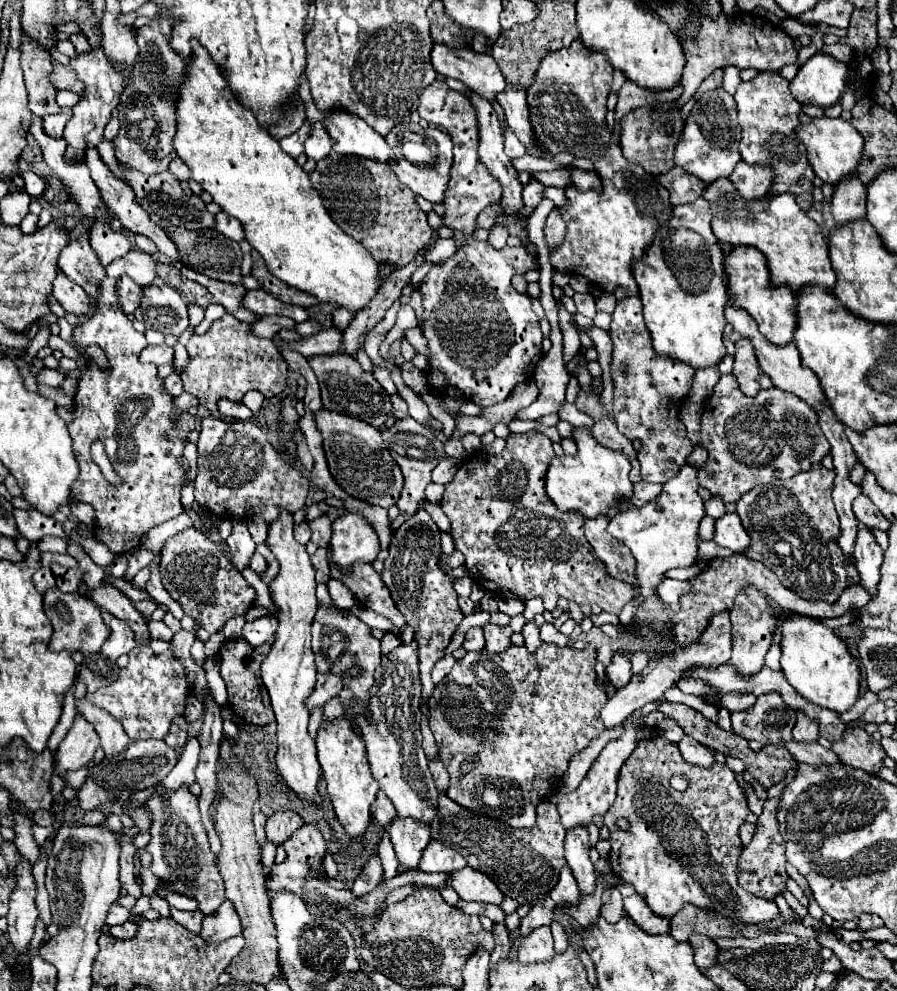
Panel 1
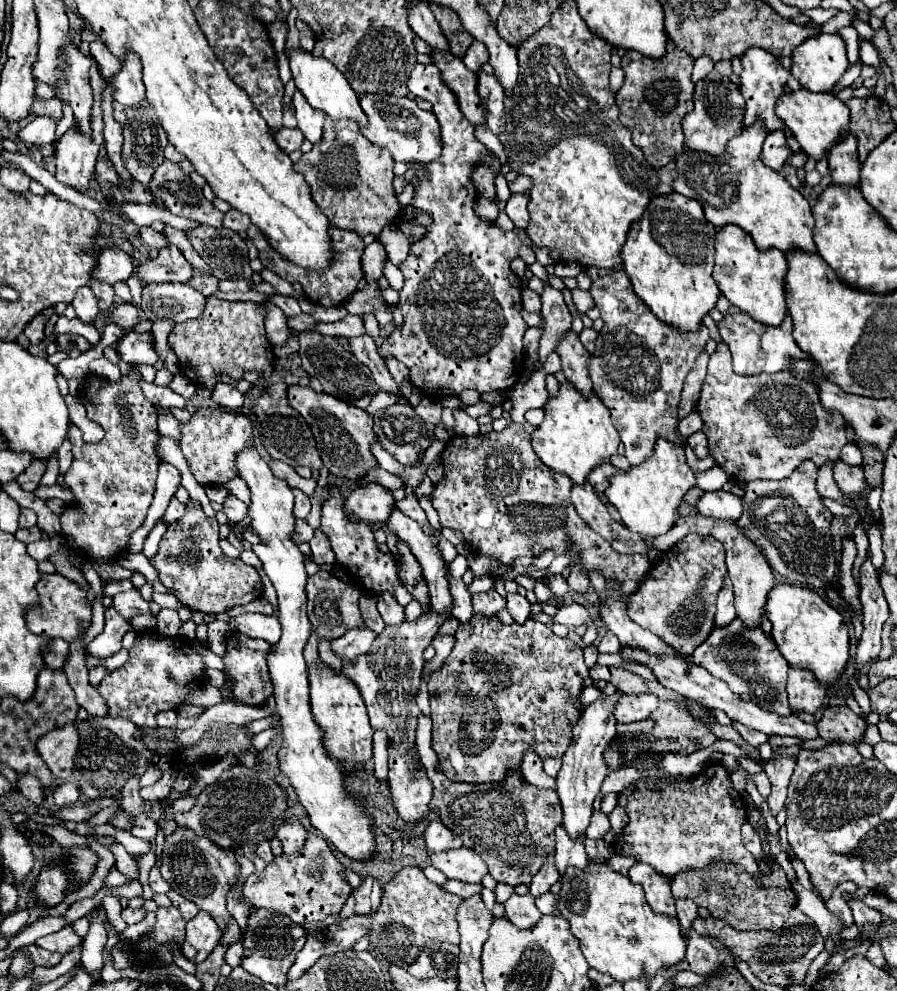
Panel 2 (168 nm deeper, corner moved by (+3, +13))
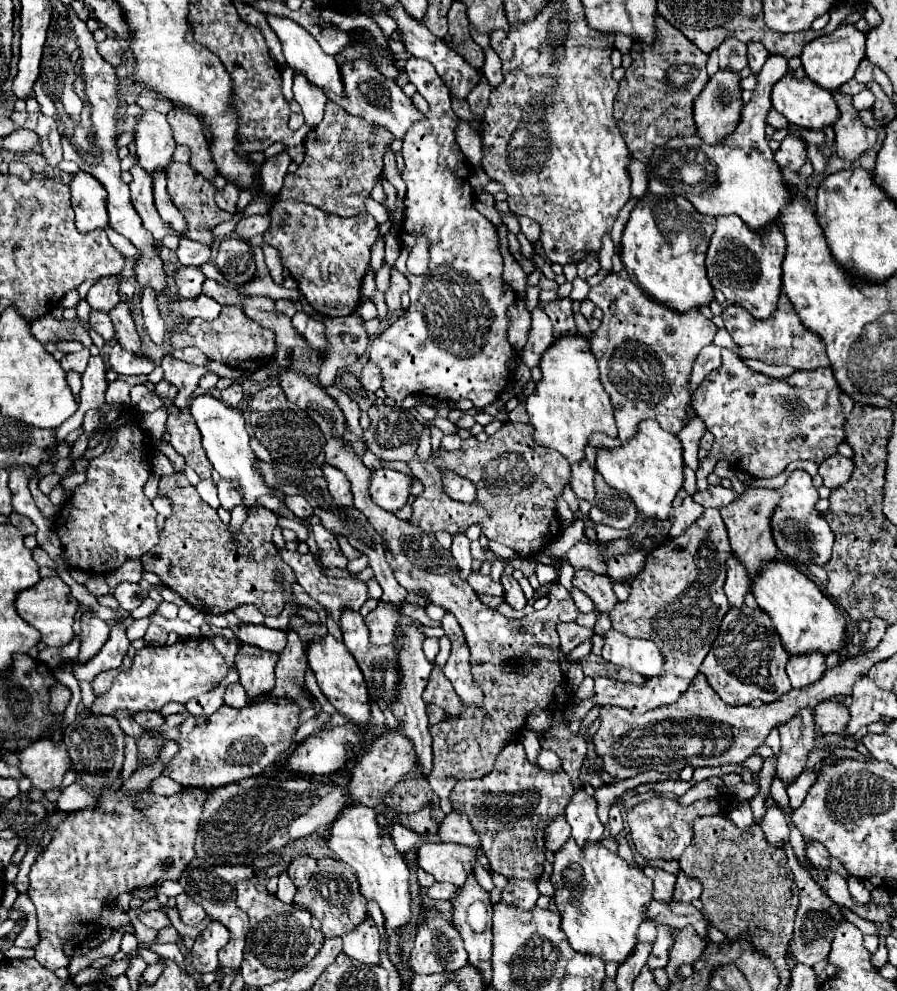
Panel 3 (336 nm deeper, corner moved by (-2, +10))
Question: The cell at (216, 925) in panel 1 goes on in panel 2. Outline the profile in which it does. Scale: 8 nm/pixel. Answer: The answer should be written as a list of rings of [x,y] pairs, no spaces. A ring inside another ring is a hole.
[[[200,910],[198,916],[186,924],[186,940],[182,944],[184,956],[194,964],[204,962],[208,954],[216,948],[220,934],[222,930],[216,926],[214,918]]]

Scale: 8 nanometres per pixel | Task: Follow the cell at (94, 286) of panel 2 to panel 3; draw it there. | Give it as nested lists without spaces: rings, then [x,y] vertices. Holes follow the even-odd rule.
[[[119,301],[111,311],[109,311],[109,319],[113,321],[115,327],[115,335],[121,341],[121,345],[125,345],[125,349],[133,351],[133,353],[141,353],[139,349],[139,335],[135,331],[133,319],[131,319],[131,309],[125,301]]]

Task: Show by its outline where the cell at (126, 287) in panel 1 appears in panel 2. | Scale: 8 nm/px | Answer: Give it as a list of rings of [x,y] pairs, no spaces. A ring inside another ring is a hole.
[[[168,246],[159,251],[158,258],[144,262],[138,270],[142,286],[152,282],[188,282],[194,276],[194,268],[180,254],[176,246]]]

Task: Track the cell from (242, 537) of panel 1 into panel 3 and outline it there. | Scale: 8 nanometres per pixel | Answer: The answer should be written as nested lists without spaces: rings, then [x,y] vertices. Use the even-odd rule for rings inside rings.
[[[219,481],[217,489],[219,489],[219,501],[223,509],[231,511],[241,503],[241,493],[237,493],[237,485],[229,485],[229,481]]]

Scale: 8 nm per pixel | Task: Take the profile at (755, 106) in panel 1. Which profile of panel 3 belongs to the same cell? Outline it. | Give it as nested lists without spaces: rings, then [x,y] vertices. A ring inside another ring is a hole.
[[[749,43],[747,45],[747,59],[749,59],[749,69],[753,71],[753,75],[757,77],[763,63],[767,61],[769,57],[769,51],[763,47],[763,45],[757,45],[757,43]]]

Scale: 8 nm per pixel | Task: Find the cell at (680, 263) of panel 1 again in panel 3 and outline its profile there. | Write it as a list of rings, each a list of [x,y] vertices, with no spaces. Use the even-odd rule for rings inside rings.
[[[647,193],[631,211],[621,239],[621,261],[631,279],[655,301],[675,313],[687,313],[709,305],[715,295],[705,271],[705,257],[715,217],[697,213],[685,197],[661,197]]]

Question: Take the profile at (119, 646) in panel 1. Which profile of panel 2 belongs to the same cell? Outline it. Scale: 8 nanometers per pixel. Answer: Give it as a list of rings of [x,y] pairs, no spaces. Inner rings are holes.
[[[108,608],[104,630],[90,642],[90,656],[104,660],[116,654],[122,648],[122,636],[128,630],[130,630],[128,620],[124,620],[114,608]]]

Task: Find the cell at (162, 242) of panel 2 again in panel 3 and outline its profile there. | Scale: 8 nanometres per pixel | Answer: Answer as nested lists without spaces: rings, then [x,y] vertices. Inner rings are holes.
[[[181,237],[179,247],[175,249],[175,255],[181,265],[203,265],[209,259],[211,249],[207,245],[191,241],[189,237]]]

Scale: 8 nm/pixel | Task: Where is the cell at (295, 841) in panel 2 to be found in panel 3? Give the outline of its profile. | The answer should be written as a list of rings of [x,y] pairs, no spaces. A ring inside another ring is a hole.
[[[299,853],[299,855],[289,863],[287,873],[289,873],[289,877],[291,877],[291,881],[293,881],[295,885],[305,885],[305,883],[309,881],[309,877],[311,877],[313,867],[315,867],[315,859],[309,857],[309,855],[305,855],[305,853]]]

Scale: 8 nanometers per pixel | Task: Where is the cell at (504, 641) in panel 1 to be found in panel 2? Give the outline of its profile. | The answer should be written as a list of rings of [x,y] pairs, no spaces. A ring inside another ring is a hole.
[[[492,588],[482,594],[472,594],[472,606],[474,612],[480,612],[484,616],[494,616],[498,610],[506,608],[506,600]]]

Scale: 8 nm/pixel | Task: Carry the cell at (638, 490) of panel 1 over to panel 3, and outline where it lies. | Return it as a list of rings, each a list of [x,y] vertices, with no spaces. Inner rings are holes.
[[[599,473],[594,476],[594,484],[597,489],[597,497],[589,513],[593,523],[609,525],[613,529],[629,529],[637,517],[637,509],[629,501],[629,497],[625,497],[623,493],[613,493],[613,489],[605,485]]]

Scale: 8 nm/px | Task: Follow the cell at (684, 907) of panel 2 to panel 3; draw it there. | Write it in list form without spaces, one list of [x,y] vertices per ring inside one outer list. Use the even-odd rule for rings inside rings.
[[[679,873],[673,901],[675,903],[691,903],[693,899],[699,899],[699,895],[701,895],[701,885],[697,881],[685,877],[685,873]]]

